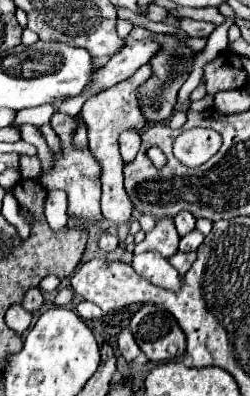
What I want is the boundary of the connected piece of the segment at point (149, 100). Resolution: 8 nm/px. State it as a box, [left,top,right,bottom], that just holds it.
[129,29,197,121]

